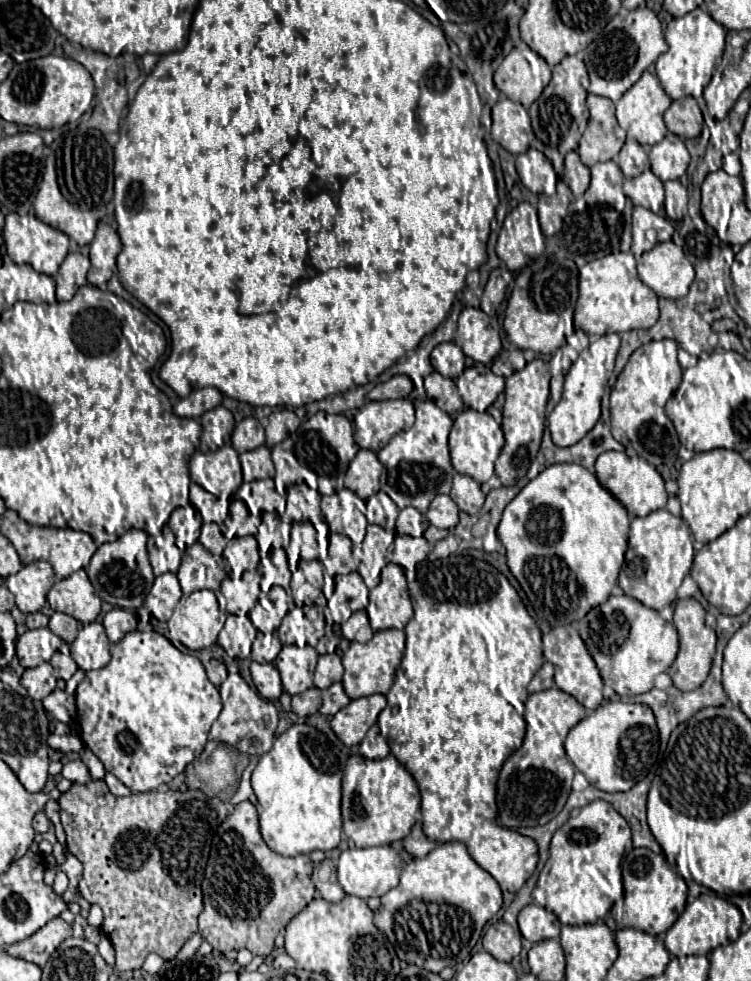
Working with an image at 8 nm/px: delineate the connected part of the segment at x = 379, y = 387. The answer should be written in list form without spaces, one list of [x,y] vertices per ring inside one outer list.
[[[394,376],[388,382],[376,384],[368,394],[366,400],[390,400],[390,398],[406,398],[412,392],[412,380],[408,376]]]

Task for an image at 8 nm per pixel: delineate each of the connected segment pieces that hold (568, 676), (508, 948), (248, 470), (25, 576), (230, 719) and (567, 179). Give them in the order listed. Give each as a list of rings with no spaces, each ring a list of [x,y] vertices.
[[[566,624],[552,628],[546,636],[543,636],[543,655],[545,660],[554,664],[554,682],[560,690],[572,694],[588,712],[596,710],[602,702],[602,678],[598,674],[598,668],[594,666],[594,660],[590,654],[586,654],[586,646],[582,646],[582,638],[578,638],[576,624]]]
[[[502,920],[492,924],[486,930],[486,934],[482,938],[482,944],[484,944],[484,950],[500,962],[512,962],[512,958],[516,954],[520,954],[520,948],[522,948],[520,936],[516,934],[516,930]]]
[[[260,446],[256,450],[240,454],[240,464],[242,464],[242,472],[244,472],[244,482],[274,476],[274,464],[272,464],[268,446]]]
[[[34,562],[24,566],[18,574],[6,578],[6,588],[16,596],[16,606],[22,614],[40,612],[56,576],[48,562]]]
[[[239,673],[229,674],[219,687],[223,708],[220,718],[214,722],[210,730],[210,738],[216,742],[224,742],[234,746],[238,752],[250,756],[262,756],[272,748],[276,726],[278,726],[278,710],[276,706],[262,698],[256,690],[252,690]]]
[[[576,152],[566,154],[564,158],[564,176],[562,182],[568,184],[568,188],[572,190],[572,194],[578,198],[588,190],[590,184],[590,170],[582,164],[580,156]]]

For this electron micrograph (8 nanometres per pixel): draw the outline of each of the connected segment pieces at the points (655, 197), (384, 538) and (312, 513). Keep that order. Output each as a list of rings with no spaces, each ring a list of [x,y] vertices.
[[[644,170],[636,178],[624,180],[624,194],[634,202],[634,206],[660,212],[664,206],[664,184],[652,170]]]
[[[368,524],[364,541],[362,542],[362,564],[360,576],[368,588],[374,588],[380,582],[382,568],[386,565],[386,550],[393,544],[394,531],[387,531],[376,524]]]
[[[305,483],[291,486],[287,490],[286,509],[282,519],[291,522],[304,520],[318,522],[318,524],[314,524],[316,532],[318,532],[318,536],[326,538],[328,526],[326,526],[321,514],[321,497],[317,490],[309,488]]]

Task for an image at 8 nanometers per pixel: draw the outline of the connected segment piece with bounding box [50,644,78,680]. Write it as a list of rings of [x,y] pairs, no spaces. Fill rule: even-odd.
[[[62,644],[62,646],[60,646],[60,650],[58,650],[58,652],[54,654],[54,658],[50,660],[50,664],[54,666],[54,670],[58,672],[58,676],[60,676],[62,680],[68,680],[68,678],[78,670],[76,662],[70,658],[68,644]]]

